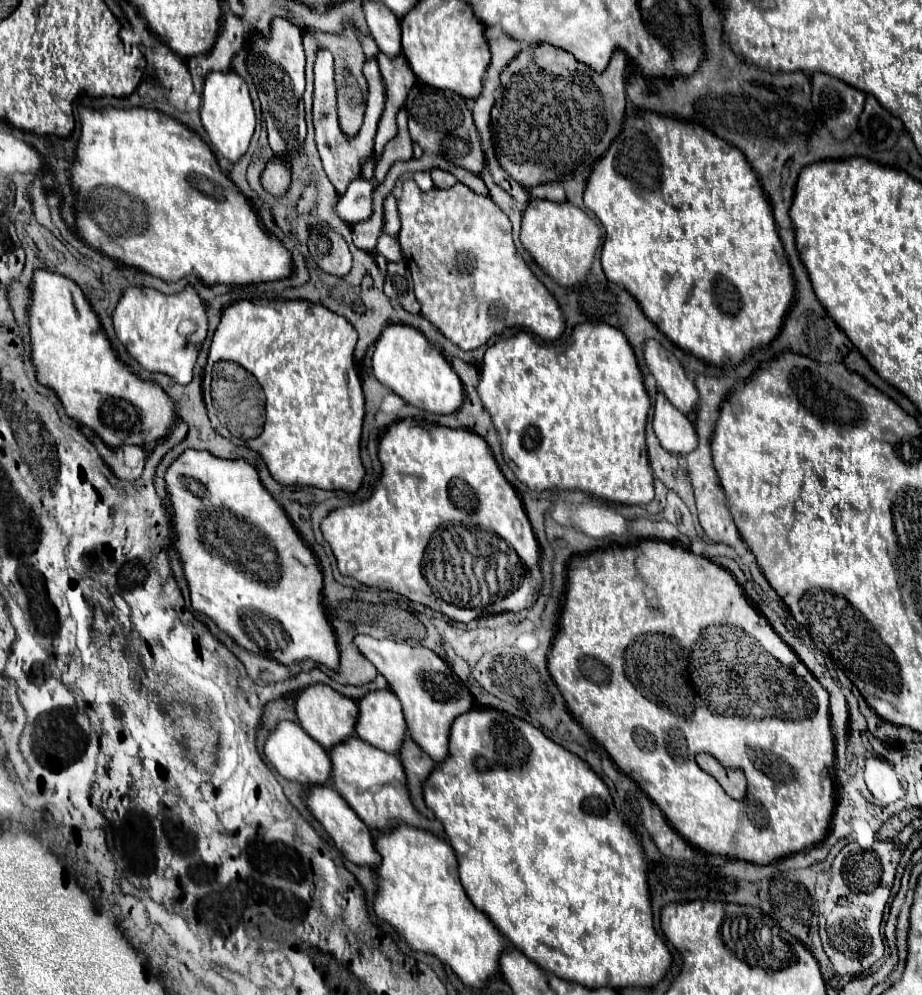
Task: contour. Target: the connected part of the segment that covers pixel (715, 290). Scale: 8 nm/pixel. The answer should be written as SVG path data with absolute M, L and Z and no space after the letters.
M642 112L640 116L624 122L618 140L614 140L614 144L606 150L606 156L602 156L602 160L594 168L584 190L584 204L596 214L596 218L606 230L606 238L602 244L602 268L606 272L606 278L614 284L622 284L638 300L640 308L656 324L656 328L664 332L684 352L690 352L692 356L714 366L738 366L746 356L770 344L780 334L786 314L794 304L796 282L784 246L780 242L770 198L762 188L758 176L750 168L746 156L736 146L728 144L726 140L718 138L716 134L698 124L660 116L656 112Z

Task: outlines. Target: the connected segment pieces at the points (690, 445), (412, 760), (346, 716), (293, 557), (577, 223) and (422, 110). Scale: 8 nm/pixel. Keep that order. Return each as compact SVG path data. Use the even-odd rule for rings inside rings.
M662 392L656 394L652 428L660 446L670 454L688 454L698 446L694 422L690 422L686 414L672 408Z
M406 738L400 750L400 760L406 768L406 776L408 776L408 788L410 788L410 798L414 802L414 806L424 814L424 816L434 816L428 806L424 804L422 798L422 784L428 778L428 774L434 770L436 764L432 764L432 758L412 740Z
M308 686L300 690L298 700L296 700L296 714L300 726L326 750L332 750L336 744L348 740L354 736L354 726L358 720L358 704L352 698L346 698L332 690L330 686Z
M186 450L166 472L172 500L174 550L180 554L190 586L192 606L210 616L242 648L284 666L314 660L338 672L336 632L322 606L322 574L314 552L288 520L282 506L262 486L258 472L240 460L224 460L200 450Z
M532 198L522 216L520 242L532 254L532 258L544 268L548 276L558 280L562 286L574 286L586 280L594 252L600 244L600 226L594 218L590 218L584 210L570 202L550 202Z
M416 84L408 94L406 110L410 136L424 148L426 154L442 156L454 166L460 166L472 174L480 174L480 170L484 168L484 152L480 148L480 138L472 120L472 112L468 110L462 96L450 90L438 90L428 84Z

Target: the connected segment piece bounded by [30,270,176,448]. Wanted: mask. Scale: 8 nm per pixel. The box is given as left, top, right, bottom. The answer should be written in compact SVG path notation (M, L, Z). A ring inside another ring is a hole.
M38 270L34 272L34 288L30 300L30 336L32 336L32 362L36 366L36 376L42 386L52 388L66 414L80 424L92 428L110 448L120 448L126 444L148 446L152 442L164 440L174 422L176 422L176 404L174 400L150 380L142 380L136 376L114 352L92 304L86 300L84 292L70 278Z

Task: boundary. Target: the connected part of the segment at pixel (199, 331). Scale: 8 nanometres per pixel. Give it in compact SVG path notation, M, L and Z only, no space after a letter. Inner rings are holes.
M186 286L182 292L178 294L162 294L154 288L126 288L116 310L114 310L114 330L120 338L120 342L126 346L126 350L138 360L138 364L148 370L148 372L160 372L160 374L168 374L172 376L176 382L180 384L188 384L192 380L192 370L200 352L200 346L206 338L206 330L208 330L208 316L206 316L206 304L204 300L198 296L198 292L192 286ZM184 322L192 322L194 326L194 336L192 330L184 330L182 324Z

